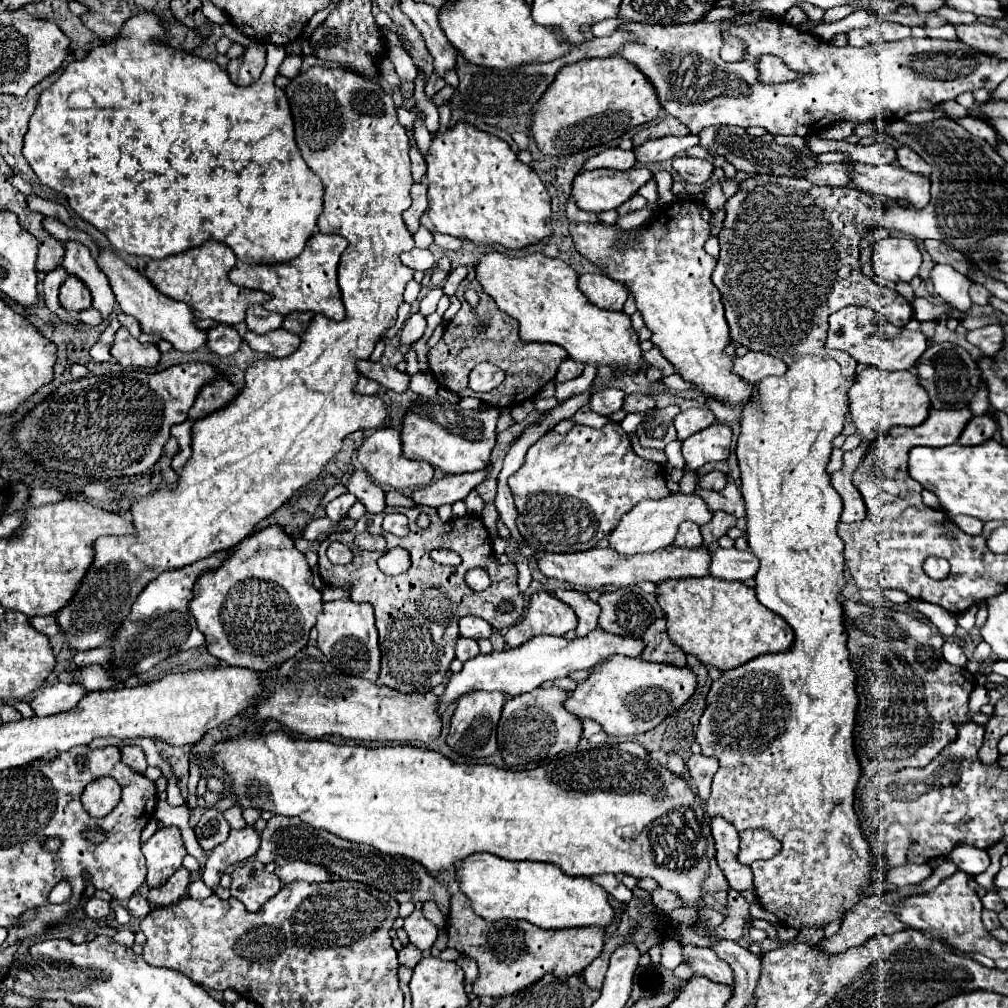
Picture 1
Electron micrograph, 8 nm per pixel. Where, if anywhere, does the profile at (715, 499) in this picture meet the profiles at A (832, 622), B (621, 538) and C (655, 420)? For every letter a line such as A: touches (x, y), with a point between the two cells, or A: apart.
A: touches (743, 500)
B: touches (704, 501)
C: apart

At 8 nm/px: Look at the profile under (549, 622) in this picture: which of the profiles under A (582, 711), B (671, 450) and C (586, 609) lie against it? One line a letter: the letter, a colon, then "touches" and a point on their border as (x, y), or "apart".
A: apart
B: apart
C: touches (569, 606)

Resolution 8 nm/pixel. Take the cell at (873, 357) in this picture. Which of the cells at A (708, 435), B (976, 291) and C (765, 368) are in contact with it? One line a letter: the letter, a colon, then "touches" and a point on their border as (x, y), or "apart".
A: apart
B: apart
C: apart

